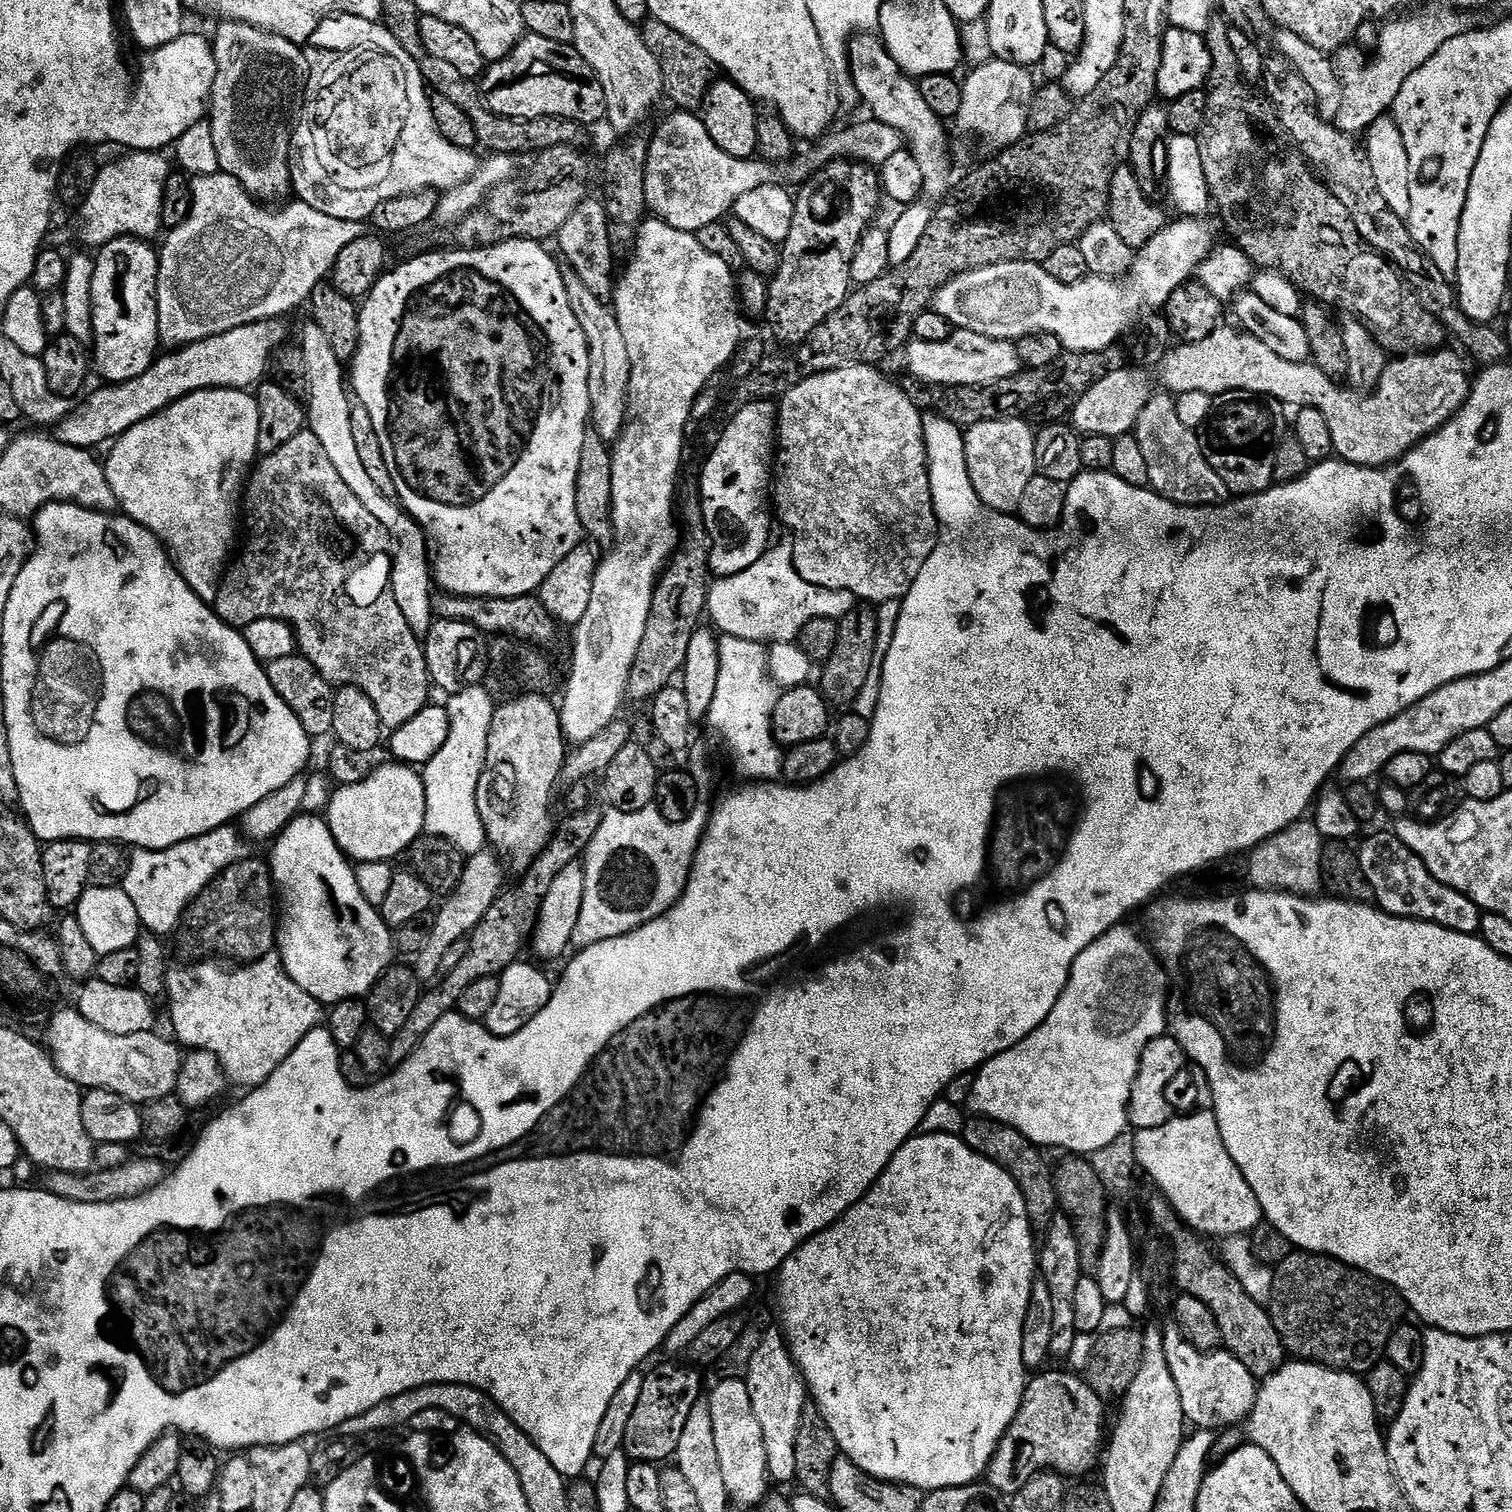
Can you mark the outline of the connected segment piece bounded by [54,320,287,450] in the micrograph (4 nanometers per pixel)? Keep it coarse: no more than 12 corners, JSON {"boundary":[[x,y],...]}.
{"boundary":[[235,327],[101,385],[55,439],[108,444],[190,393],[246,390],[287,341]]}

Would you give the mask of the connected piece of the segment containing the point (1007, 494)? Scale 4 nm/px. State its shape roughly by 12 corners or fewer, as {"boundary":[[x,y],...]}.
{"boundary":[[1027,419],[964,432],[966,470],[993,513],[1019,513],[1034,462]]}

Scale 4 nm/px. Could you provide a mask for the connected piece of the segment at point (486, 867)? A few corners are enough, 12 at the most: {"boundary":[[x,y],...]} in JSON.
{"boundary":[[488,850],[467,857],[413,959],[422,984],[467,939],[506,884]]}

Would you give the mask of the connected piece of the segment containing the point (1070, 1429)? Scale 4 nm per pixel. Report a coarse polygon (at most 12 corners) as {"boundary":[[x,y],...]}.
{"boundary":[[1072,1372],[1027,1381],[986,1473],[1011,1498],[1102,1460],[1105,1401]]}

